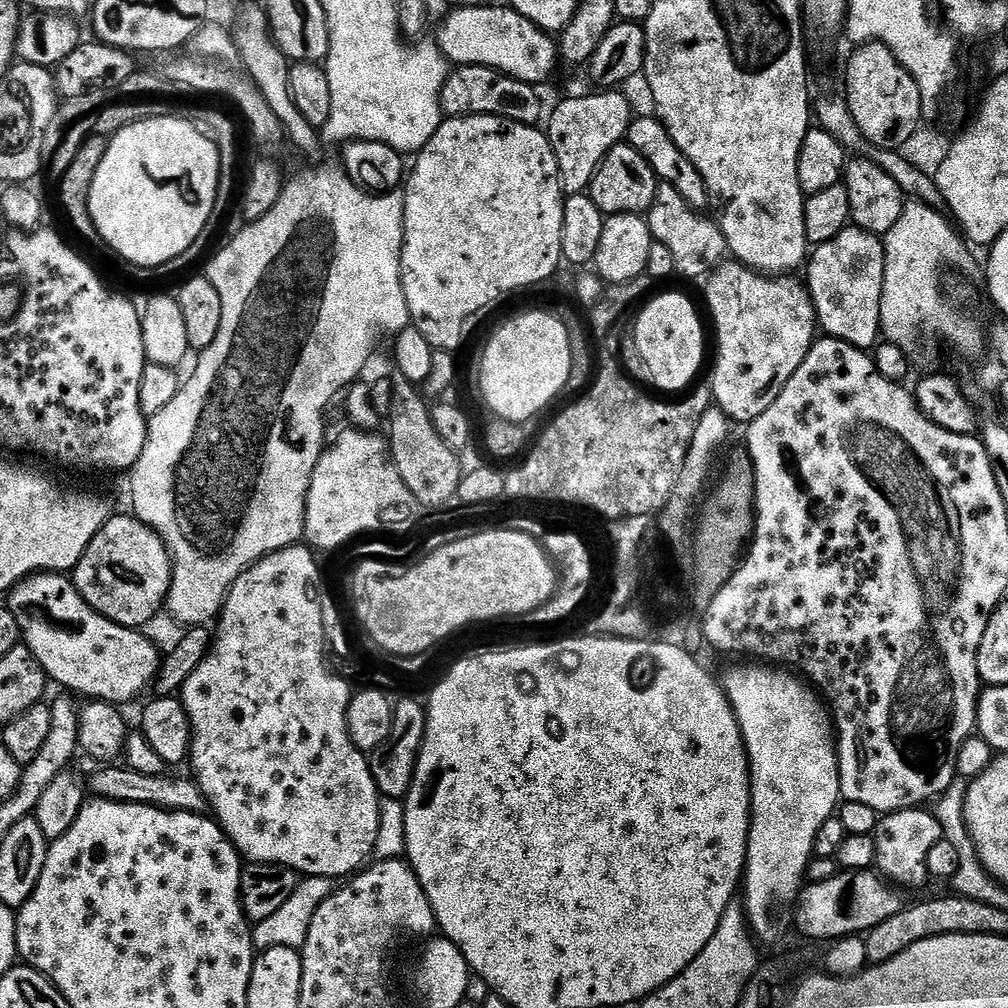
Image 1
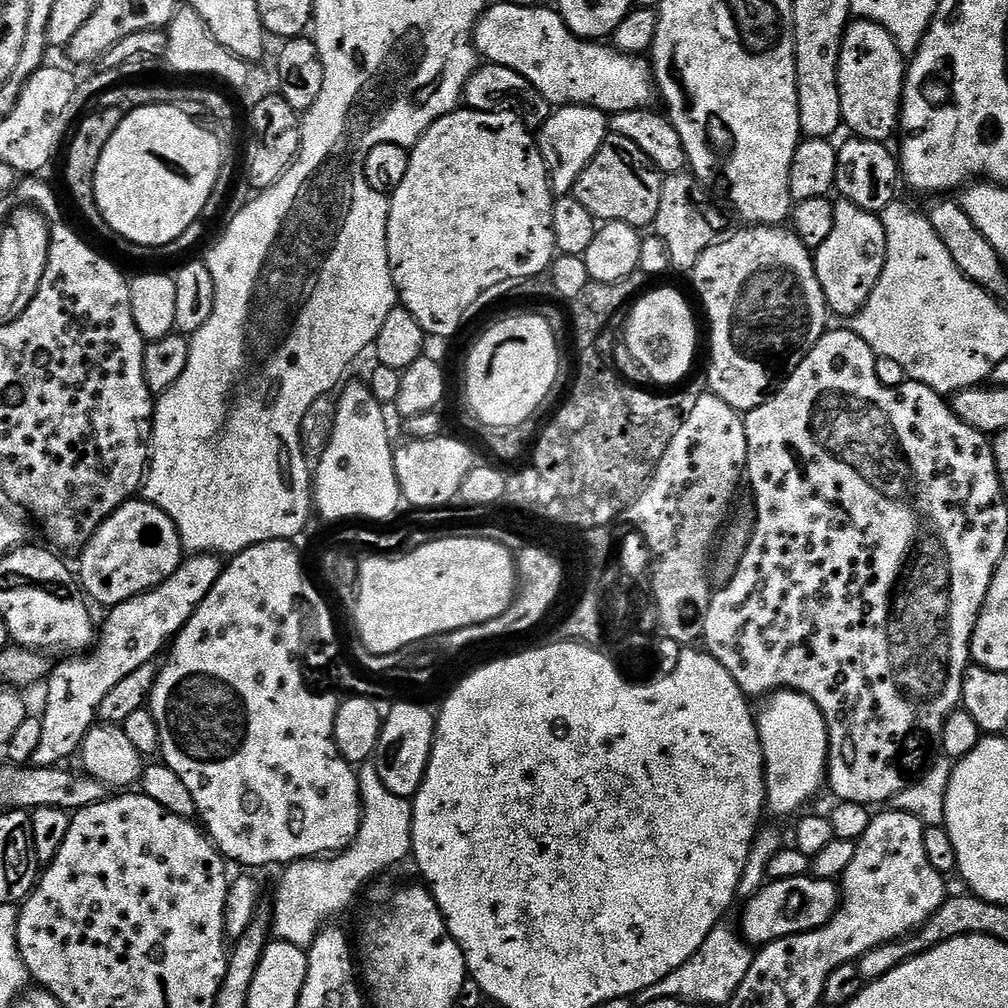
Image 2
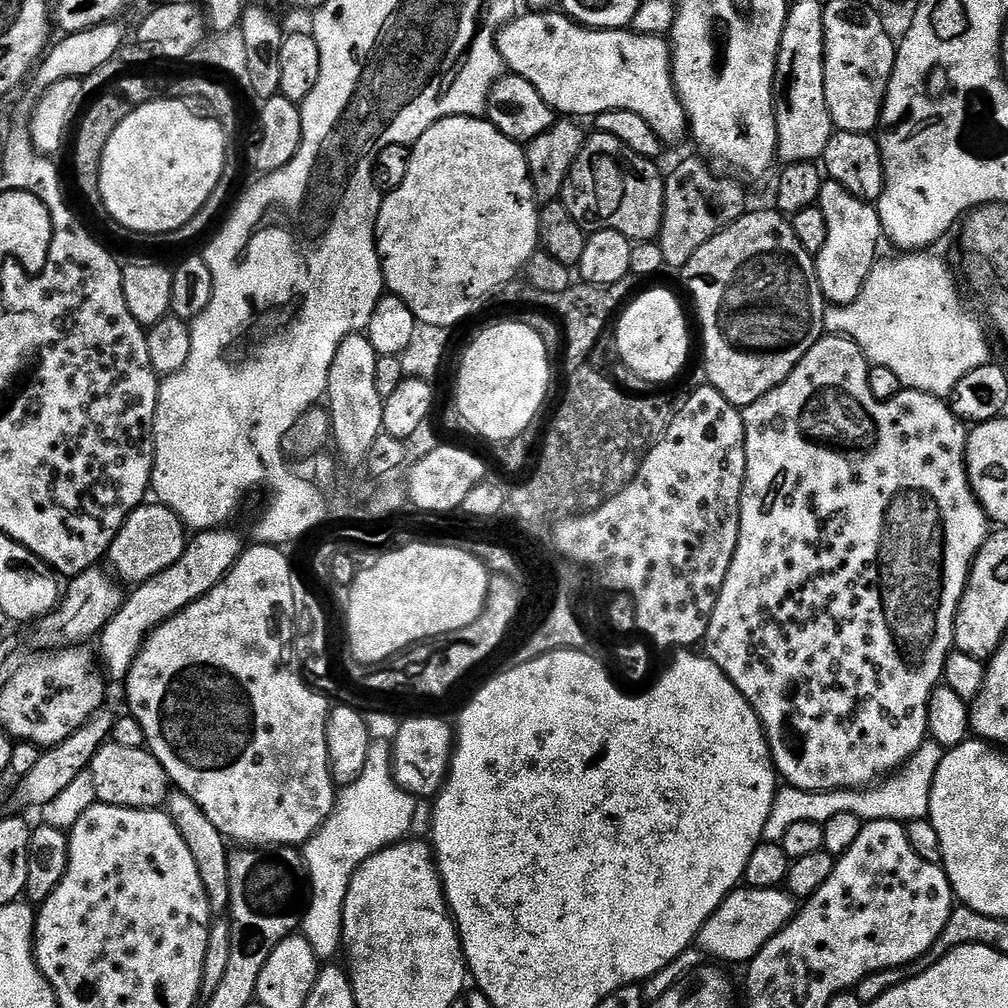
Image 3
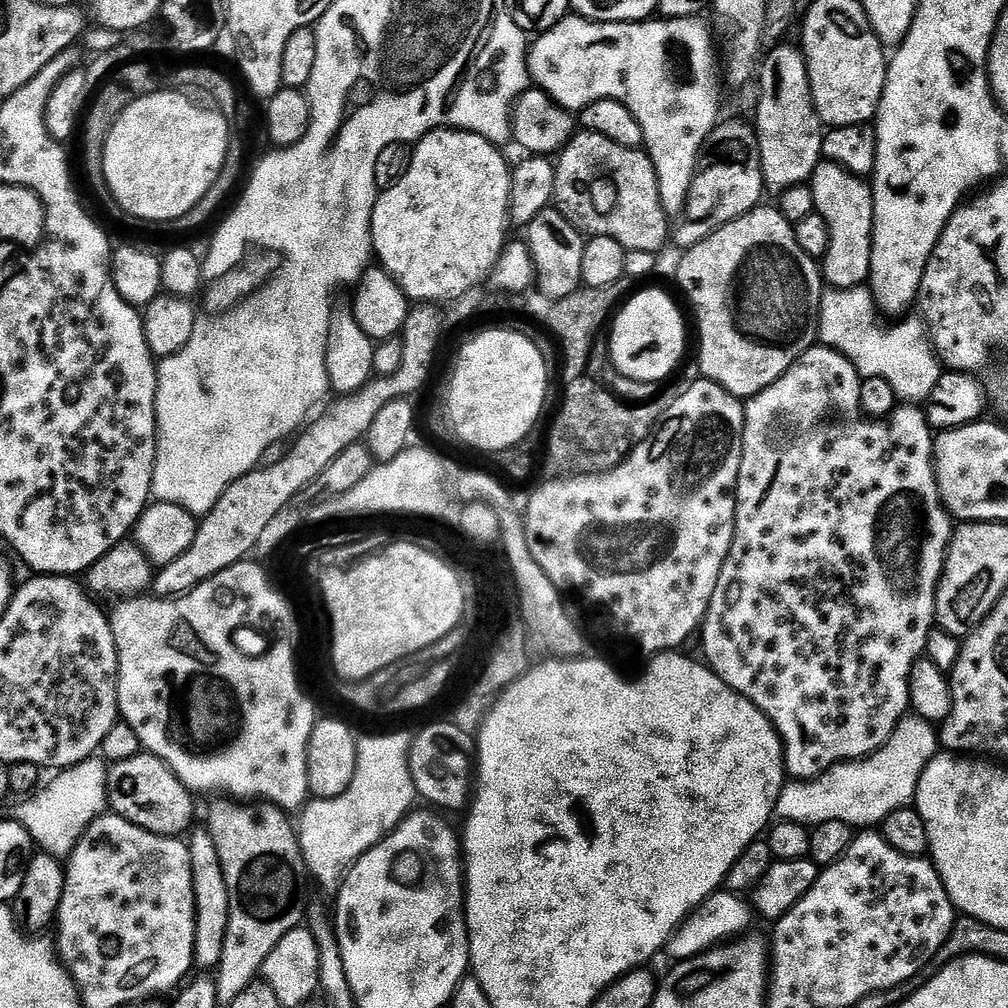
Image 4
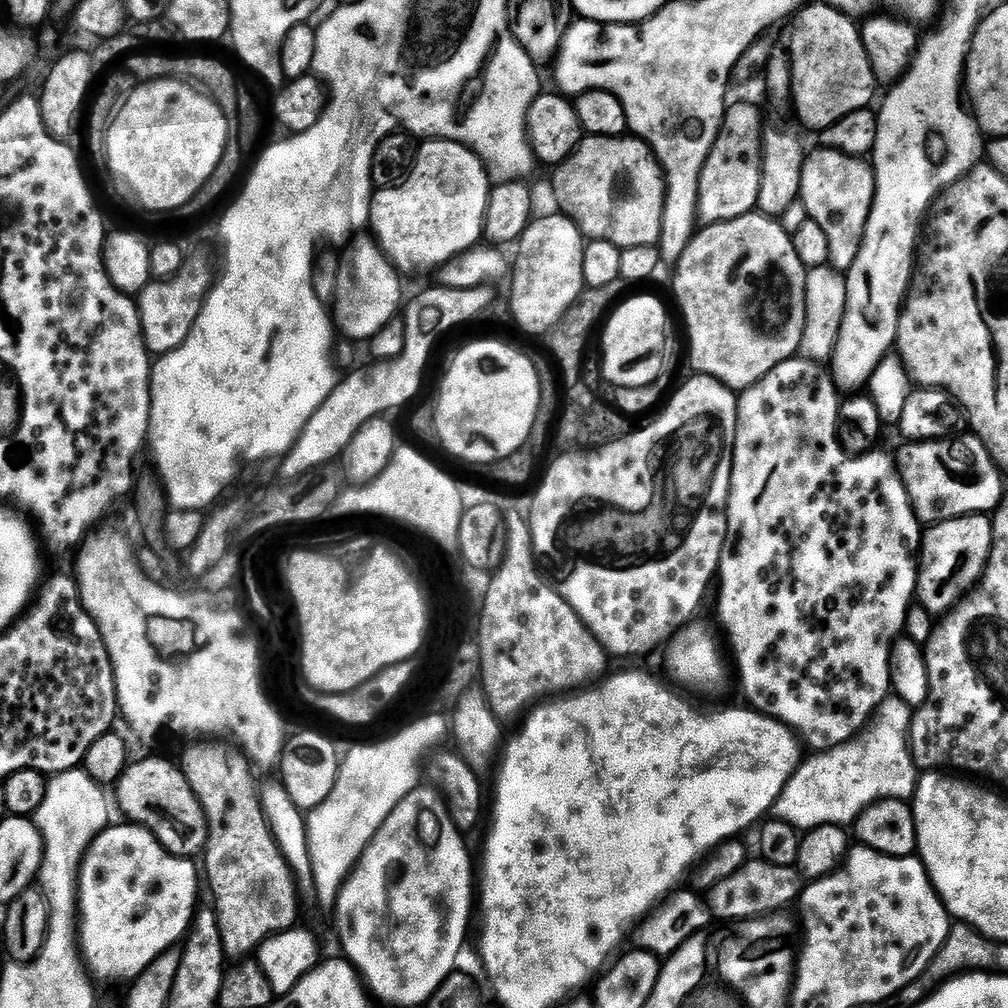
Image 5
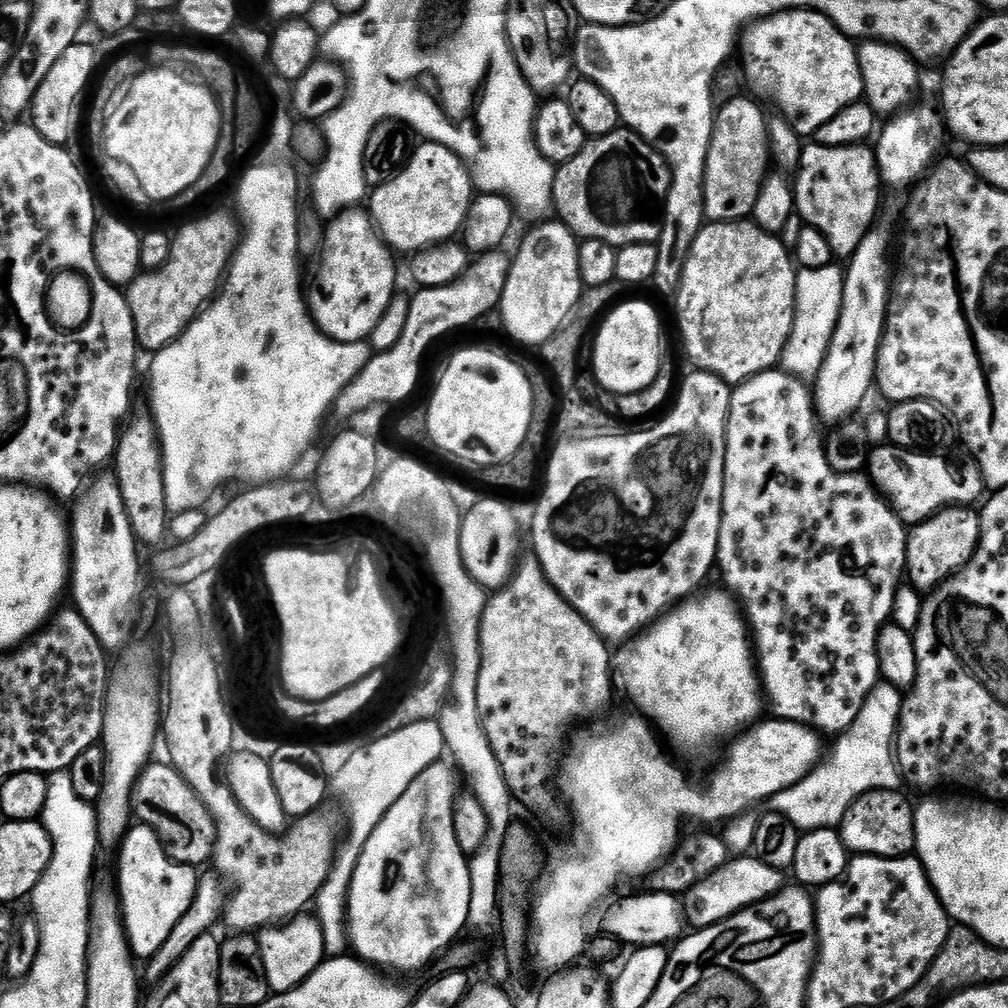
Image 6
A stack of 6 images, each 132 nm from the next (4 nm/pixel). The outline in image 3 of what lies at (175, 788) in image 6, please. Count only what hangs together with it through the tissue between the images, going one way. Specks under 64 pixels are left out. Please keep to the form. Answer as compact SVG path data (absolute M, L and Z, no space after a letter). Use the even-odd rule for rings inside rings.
M106 742L94 754L90 765L96 799L101 804L123 808L159 809L167 801L170 781L164 767L147 747L127 748Z

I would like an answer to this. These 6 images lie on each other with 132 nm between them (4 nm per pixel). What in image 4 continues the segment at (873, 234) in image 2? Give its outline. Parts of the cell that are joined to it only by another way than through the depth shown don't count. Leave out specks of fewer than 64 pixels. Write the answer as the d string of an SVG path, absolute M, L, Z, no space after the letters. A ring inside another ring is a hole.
M822 162L814 170L810 187L815 212L830 226L830 250L822 261L822 276L832 288L859 288L869 279L872 267L872 189L861 177L842 166Z

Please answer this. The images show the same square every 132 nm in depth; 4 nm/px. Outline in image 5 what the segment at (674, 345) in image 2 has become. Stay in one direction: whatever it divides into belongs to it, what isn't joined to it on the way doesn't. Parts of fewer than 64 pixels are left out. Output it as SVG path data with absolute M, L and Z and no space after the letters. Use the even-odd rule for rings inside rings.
M630 296L603 325L604 376L616 388L641 388L666 372L664 347L668 344L668 312L656 296Z

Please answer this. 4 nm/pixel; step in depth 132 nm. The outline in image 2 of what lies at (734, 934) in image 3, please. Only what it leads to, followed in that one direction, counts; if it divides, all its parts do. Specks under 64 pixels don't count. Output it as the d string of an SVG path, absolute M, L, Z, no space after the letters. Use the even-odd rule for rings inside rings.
M812 875L799 876L789 880L773 880L747 901L744 908L744 921L738 924L739 931L749 945L772 944L787 936L797 936L803 932L813 932L826 922L830 922L840 907L842 892L833 881L817 880Z

